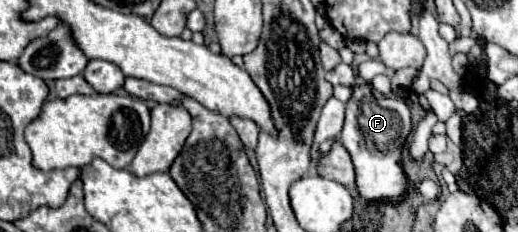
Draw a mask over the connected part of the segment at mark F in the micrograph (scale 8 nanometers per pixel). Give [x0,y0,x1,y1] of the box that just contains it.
[339,85,439,203]

